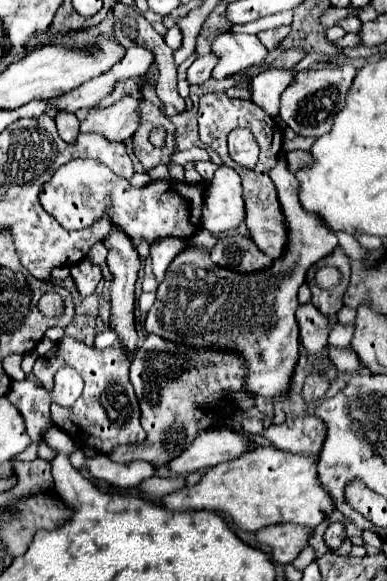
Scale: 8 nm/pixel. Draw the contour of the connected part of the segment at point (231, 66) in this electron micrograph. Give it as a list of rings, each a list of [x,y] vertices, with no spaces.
[[[219,34],[211,48],[219,56],[219,64],[213,70],[215,80],[233,78],[247,74],[249,70],[259,70],[265,66],[267,48],[259,42],[255,34]]]

